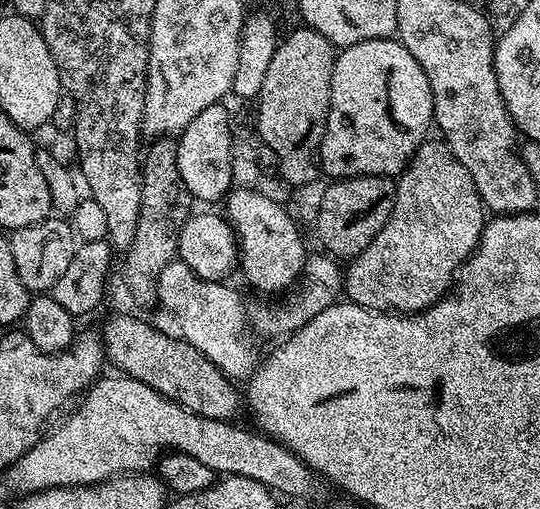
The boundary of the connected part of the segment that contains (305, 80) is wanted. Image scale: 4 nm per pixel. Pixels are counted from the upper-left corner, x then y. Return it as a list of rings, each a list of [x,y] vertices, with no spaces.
[[[300,26],[297,32],[281,39],[276,45],[276,52],[270,58],[265,81],[262,83],[256,108],[256,128],[260,131],[259,139],[280,159],[280,172],[295,186],[303,186],[315,181],[318,176],[317,156],[324,131],[328,125],[328,112],[332,108],[330,90],[332,89],[332,71],[336,65],[337,49],[322,33],[313,28]]]

